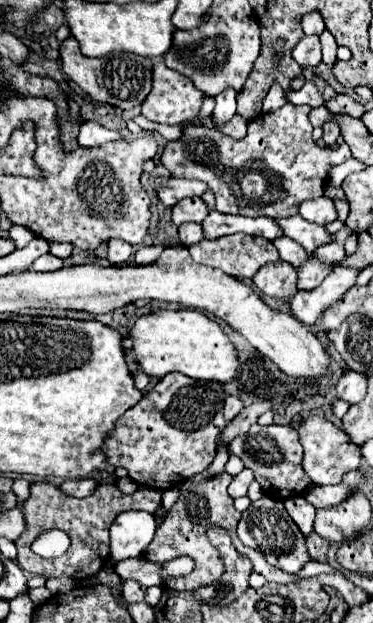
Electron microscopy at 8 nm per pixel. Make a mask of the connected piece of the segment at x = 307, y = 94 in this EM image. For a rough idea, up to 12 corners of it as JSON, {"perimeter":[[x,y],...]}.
{"perimeter":[[313,82],[285,94],[293,104],[323,106],[325,98]]}

